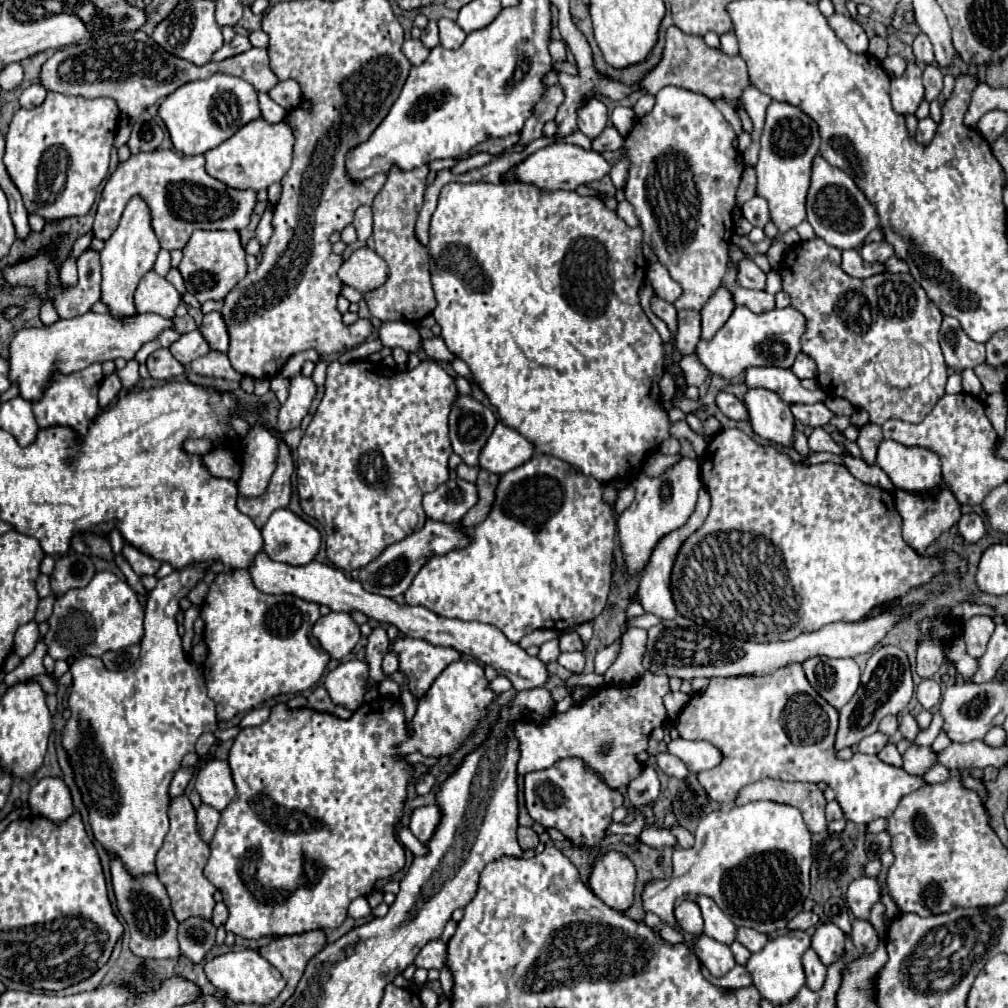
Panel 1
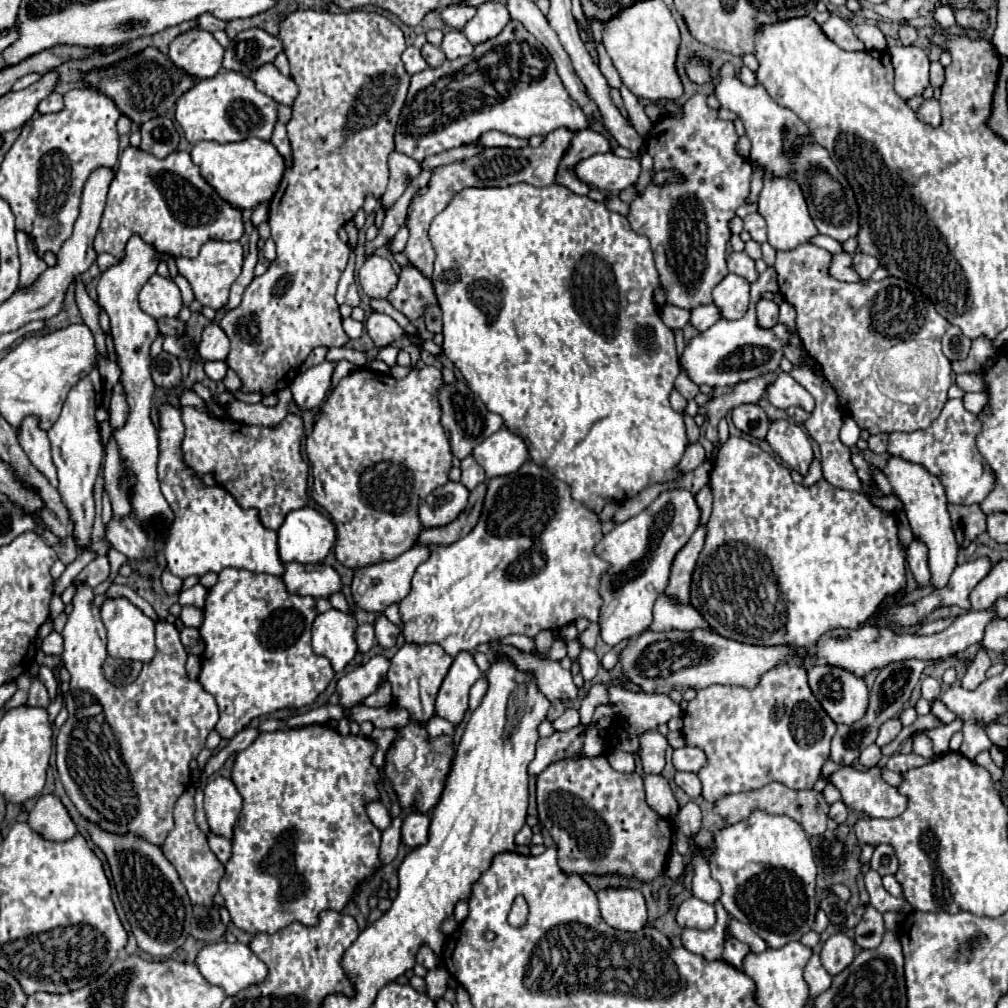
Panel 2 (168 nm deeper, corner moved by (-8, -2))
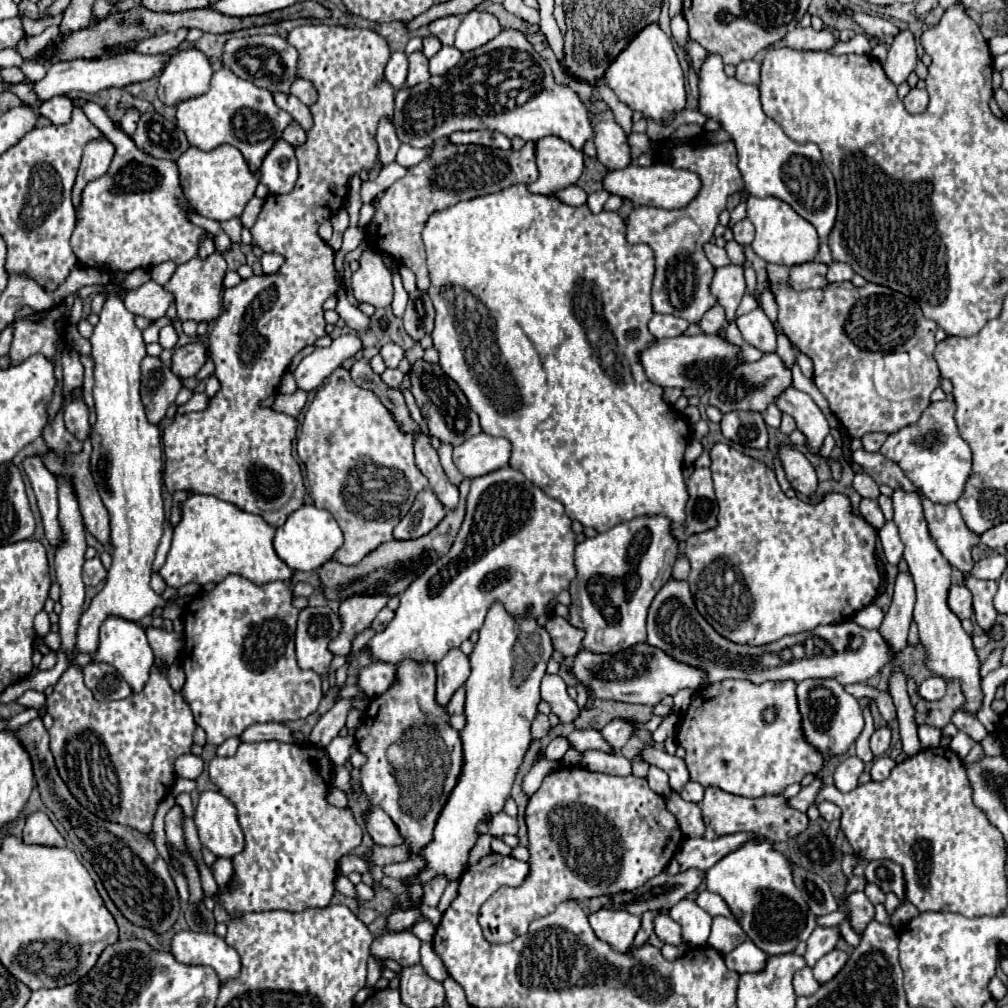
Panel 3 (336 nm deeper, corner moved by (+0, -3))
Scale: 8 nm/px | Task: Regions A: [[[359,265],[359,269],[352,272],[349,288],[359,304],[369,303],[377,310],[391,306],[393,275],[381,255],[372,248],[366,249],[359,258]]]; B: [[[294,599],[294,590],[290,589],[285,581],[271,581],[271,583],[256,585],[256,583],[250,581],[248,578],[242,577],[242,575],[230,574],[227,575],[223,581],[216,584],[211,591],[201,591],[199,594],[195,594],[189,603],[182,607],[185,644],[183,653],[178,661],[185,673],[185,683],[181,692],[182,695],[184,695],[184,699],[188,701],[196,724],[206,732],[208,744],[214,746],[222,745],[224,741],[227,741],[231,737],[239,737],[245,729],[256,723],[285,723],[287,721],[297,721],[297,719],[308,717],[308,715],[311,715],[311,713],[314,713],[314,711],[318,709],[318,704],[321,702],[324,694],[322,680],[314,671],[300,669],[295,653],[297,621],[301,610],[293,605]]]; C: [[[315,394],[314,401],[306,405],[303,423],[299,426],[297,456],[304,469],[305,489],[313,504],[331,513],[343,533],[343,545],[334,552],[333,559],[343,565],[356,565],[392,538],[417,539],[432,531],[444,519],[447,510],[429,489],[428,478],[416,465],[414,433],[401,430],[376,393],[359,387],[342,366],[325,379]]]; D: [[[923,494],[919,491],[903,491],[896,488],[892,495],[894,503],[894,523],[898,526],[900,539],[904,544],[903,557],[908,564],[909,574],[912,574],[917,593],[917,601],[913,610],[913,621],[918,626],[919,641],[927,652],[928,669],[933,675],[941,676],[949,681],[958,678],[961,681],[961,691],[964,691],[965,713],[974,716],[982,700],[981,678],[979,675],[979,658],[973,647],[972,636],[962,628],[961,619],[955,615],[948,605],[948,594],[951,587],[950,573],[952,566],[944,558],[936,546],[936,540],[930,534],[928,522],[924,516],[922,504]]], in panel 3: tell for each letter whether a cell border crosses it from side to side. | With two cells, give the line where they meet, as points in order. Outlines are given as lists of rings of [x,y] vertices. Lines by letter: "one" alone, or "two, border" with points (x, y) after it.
A: one
B: one
C: two, border (428, 488), (424, 488), (415, 497), (411, 507), (393, 528), (393, 537)
D: one

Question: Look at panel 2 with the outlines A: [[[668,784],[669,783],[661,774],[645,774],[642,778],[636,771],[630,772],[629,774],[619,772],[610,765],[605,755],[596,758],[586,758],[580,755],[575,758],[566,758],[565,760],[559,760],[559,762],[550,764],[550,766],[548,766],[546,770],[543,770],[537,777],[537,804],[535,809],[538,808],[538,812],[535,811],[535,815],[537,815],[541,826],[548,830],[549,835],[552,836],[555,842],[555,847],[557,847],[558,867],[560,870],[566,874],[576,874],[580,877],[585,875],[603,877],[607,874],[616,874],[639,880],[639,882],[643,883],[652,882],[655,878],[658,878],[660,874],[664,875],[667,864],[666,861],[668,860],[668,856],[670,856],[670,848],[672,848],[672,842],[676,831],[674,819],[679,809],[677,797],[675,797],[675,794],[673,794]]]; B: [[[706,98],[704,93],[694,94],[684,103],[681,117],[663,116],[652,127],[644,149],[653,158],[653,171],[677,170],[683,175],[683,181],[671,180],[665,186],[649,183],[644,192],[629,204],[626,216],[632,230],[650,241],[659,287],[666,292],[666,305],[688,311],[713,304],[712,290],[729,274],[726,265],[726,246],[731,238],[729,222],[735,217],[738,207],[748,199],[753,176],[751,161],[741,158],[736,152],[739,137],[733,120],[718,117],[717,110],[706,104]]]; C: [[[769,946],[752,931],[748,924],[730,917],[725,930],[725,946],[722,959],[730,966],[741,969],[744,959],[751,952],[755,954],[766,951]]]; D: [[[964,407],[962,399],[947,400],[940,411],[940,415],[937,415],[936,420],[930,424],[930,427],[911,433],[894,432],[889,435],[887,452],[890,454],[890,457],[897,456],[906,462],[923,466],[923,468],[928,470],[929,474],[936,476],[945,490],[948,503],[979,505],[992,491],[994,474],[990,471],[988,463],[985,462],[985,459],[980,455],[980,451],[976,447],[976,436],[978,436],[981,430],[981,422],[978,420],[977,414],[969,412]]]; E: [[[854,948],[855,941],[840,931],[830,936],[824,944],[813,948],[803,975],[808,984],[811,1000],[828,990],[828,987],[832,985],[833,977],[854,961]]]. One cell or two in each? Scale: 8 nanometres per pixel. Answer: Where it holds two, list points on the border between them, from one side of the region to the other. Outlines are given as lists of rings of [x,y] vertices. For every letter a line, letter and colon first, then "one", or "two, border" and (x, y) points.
A: two, border (643, 778), (642, 785), (646, 802), (661, 815), (673, 820)
B: one
C: two, border (725, 939), (734, 938), (742, 941), (751, 951)
D: one
E: two, border (821, 945), (819, 952), (821, 965), (832, 977)

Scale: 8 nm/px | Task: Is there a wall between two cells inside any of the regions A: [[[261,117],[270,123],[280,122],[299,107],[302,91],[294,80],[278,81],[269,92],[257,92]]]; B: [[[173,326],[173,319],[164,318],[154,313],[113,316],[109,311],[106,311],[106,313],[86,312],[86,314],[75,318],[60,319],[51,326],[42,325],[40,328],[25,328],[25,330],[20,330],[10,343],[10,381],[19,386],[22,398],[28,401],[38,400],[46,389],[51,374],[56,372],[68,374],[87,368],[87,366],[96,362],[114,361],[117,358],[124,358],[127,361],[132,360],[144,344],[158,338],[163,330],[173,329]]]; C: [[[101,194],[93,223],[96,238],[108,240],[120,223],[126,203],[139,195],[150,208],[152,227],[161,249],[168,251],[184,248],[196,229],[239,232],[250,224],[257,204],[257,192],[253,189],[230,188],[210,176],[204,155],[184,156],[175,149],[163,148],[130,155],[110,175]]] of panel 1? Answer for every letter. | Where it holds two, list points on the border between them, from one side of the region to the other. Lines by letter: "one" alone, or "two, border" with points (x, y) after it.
A: two, border (267, 92), (277, 103), (288, 112)
B: one
C: one

